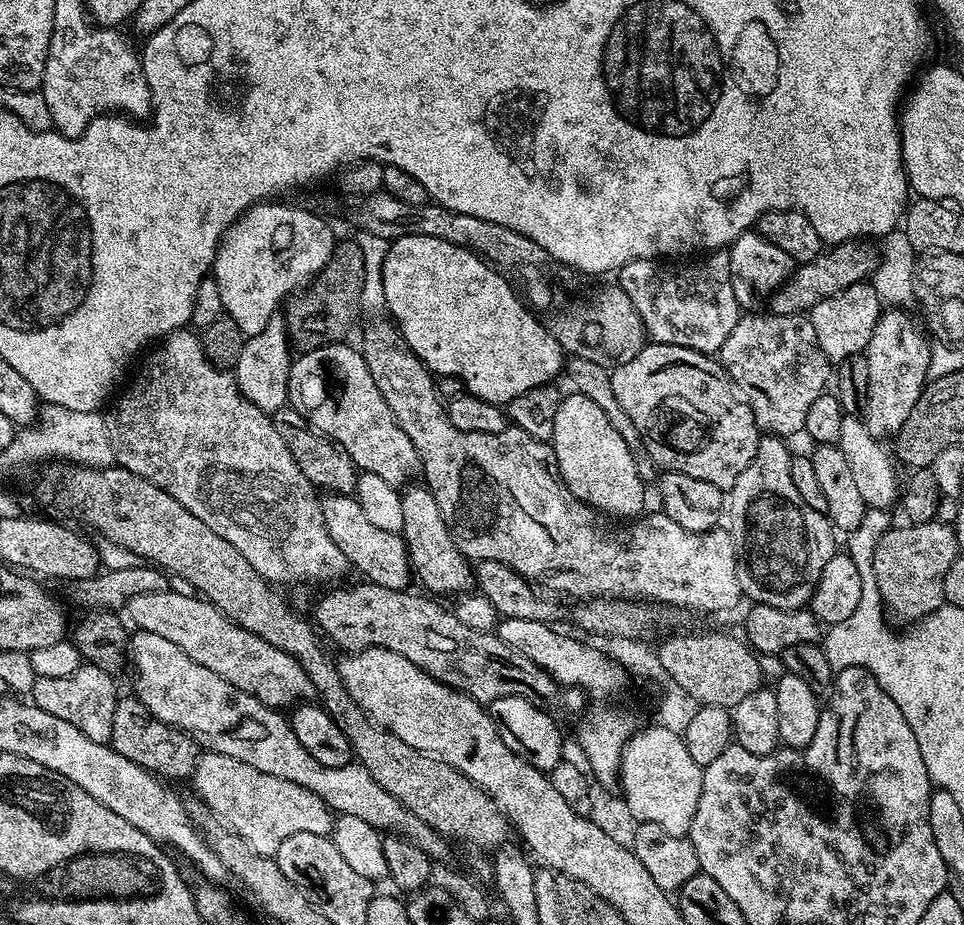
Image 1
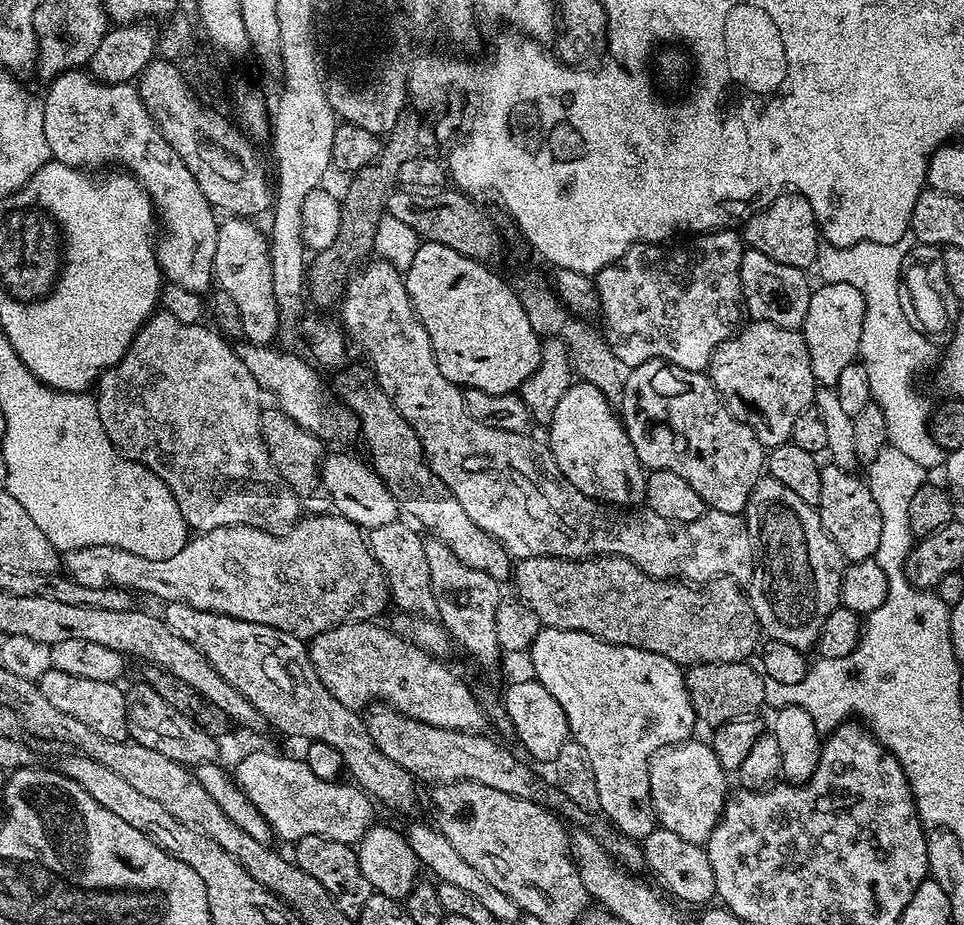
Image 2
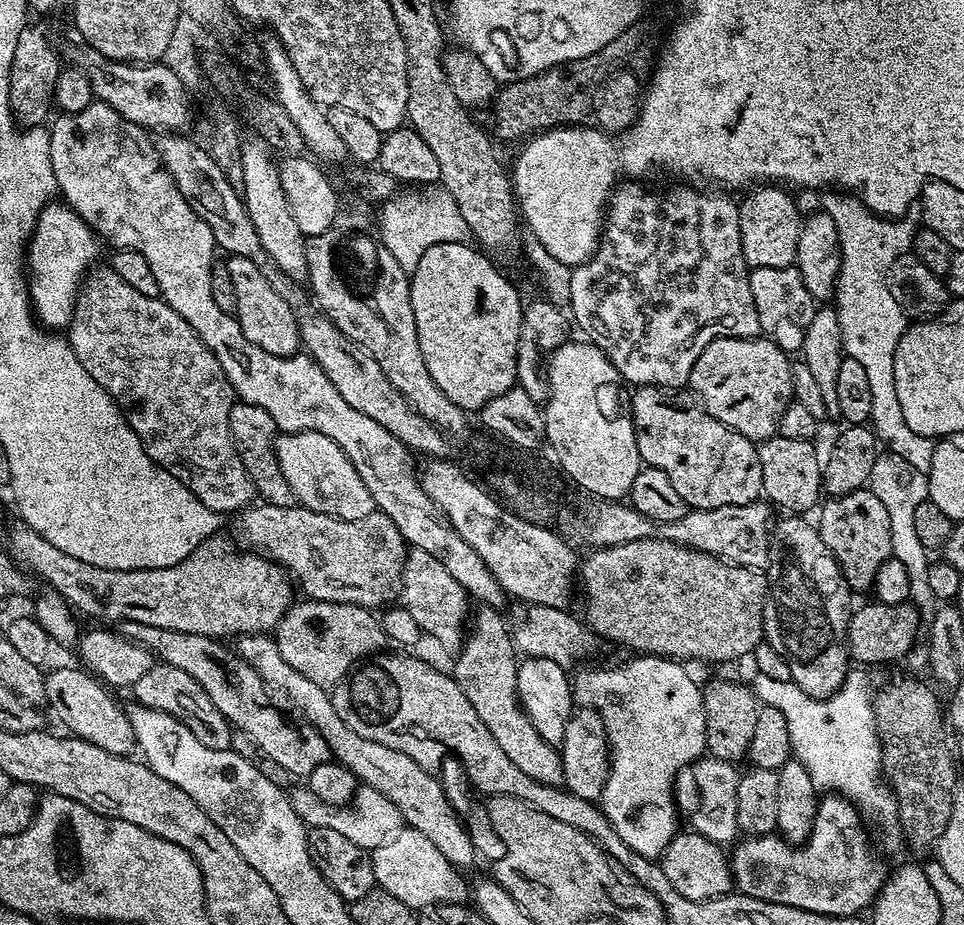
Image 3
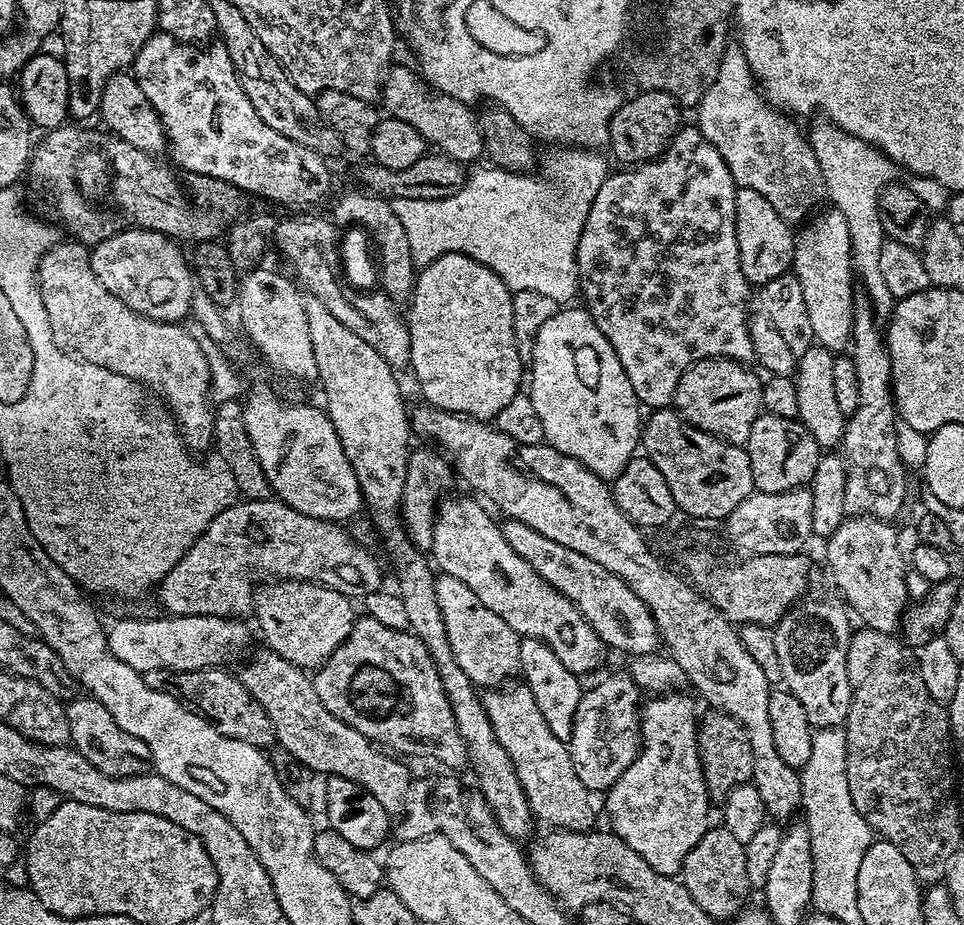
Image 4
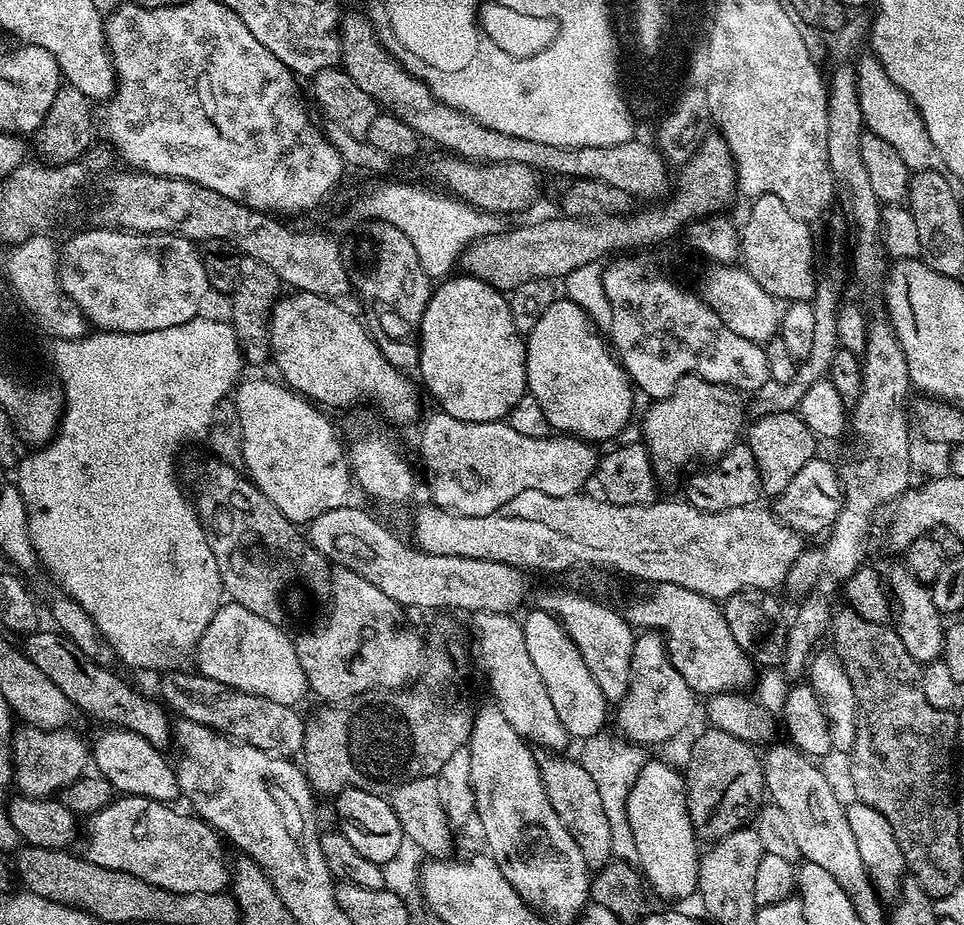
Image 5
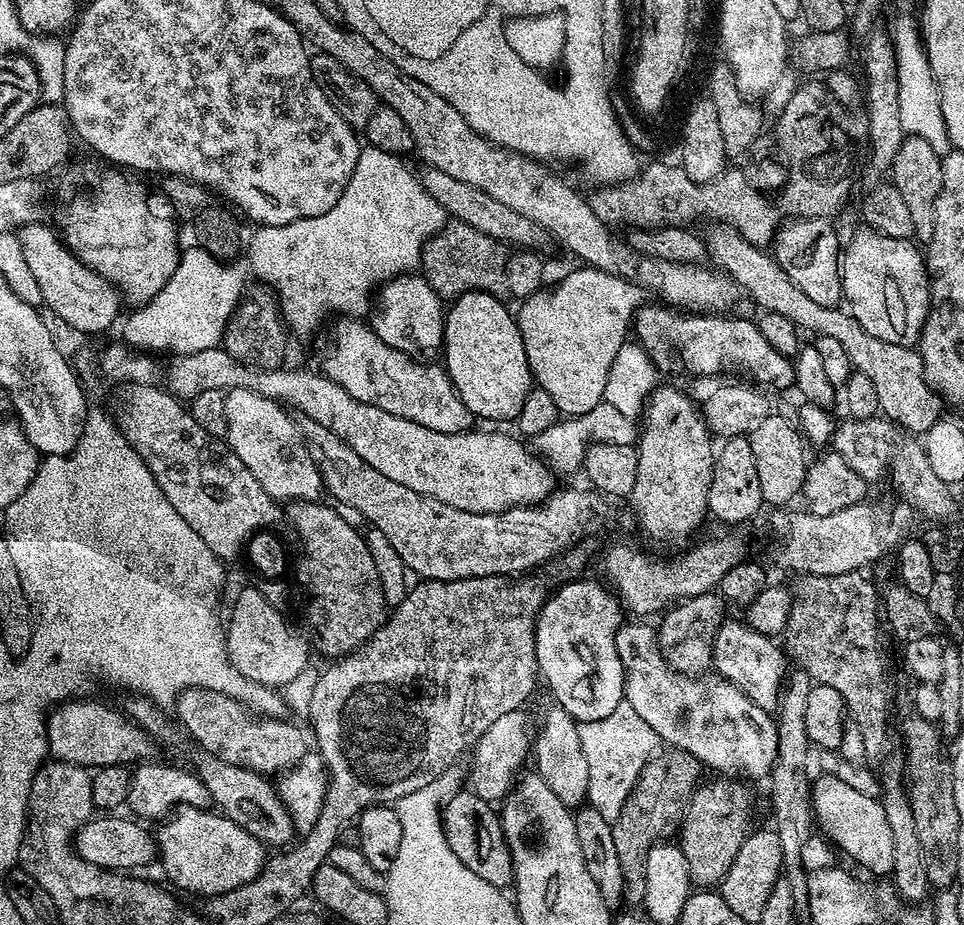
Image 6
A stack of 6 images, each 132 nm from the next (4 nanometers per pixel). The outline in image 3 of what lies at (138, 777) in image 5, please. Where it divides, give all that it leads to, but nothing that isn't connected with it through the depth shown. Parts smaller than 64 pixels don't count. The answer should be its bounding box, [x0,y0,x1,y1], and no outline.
[44,667,137,756]

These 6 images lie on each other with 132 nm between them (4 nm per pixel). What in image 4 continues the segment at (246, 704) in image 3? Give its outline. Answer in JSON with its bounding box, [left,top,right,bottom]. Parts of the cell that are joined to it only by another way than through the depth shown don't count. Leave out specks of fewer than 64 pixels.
[238,646,410,813]

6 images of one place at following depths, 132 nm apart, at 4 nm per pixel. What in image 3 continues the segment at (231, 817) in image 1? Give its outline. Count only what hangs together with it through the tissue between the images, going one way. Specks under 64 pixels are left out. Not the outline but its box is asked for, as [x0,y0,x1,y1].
[290,786,405,850]

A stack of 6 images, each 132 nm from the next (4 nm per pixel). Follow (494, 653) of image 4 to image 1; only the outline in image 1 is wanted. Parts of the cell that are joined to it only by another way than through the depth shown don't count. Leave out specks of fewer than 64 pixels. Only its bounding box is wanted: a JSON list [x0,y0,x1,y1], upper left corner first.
[320,495,414,590]

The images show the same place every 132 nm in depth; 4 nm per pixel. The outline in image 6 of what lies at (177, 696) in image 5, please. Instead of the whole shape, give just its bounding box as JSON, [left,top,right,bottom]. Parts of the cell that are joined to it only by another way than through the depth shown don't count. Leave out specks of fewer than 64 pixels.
[174,688,310,774]

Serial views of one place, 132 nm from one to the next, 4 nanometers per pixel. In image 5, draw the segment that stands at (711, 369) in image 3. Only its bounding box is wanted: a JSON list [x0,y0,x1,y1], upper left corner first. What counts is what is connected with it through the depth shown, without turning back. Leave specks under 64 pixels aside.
[642,376,746,481]

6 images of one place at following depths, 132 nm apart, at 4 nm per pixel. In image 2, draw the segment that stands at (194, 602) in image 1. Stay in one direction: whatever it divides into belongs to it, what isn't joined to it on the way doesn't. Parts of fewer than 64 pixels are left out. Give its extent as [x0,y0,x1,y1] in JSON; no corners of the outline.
[163,600,418,812]

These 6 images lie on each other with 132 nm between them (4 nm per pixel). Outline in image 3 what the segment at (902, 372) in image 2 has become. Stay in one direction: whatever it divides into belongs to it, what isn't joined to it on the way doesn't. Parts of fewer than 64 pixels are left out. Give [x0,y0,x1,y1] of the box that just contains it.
[823,190,936,473]

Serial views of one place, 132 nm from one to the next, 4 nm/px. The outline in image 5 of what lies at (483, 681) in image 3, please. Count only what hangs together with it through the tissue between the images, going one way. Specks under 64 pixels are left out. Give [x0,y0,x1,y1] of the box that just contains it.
[536,750,613,869]

